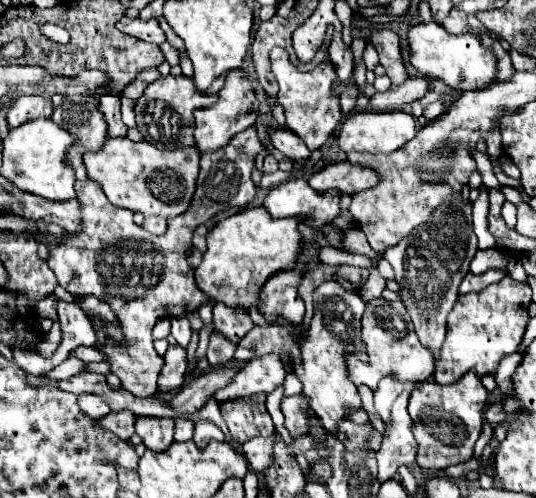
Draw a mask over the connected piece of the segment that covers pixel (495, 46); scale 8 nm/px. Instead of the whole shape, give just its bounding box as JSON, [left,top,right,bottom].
[477,34,515,82]

